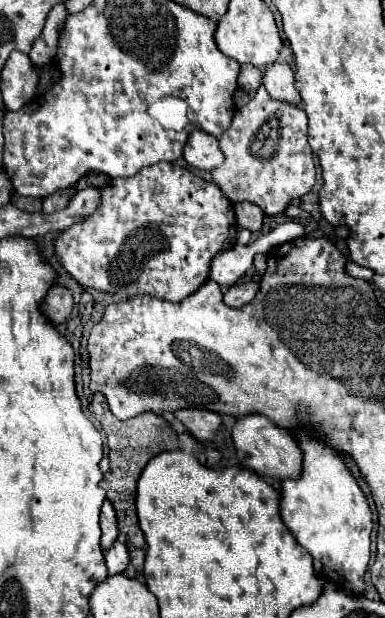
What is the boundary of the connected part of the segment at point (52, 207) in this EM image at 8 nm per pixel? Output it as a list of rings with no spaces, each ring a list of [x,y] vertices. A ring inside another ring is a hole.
[[[65,188],[65,190],[57,190],[55,194],[47,196],[43,200],[43,212],[51,214],[51,212],[57,212],[57,210],[63,210],[67,206],[67,202],[71,202],[75,192],[77,192],[75,188]]]

